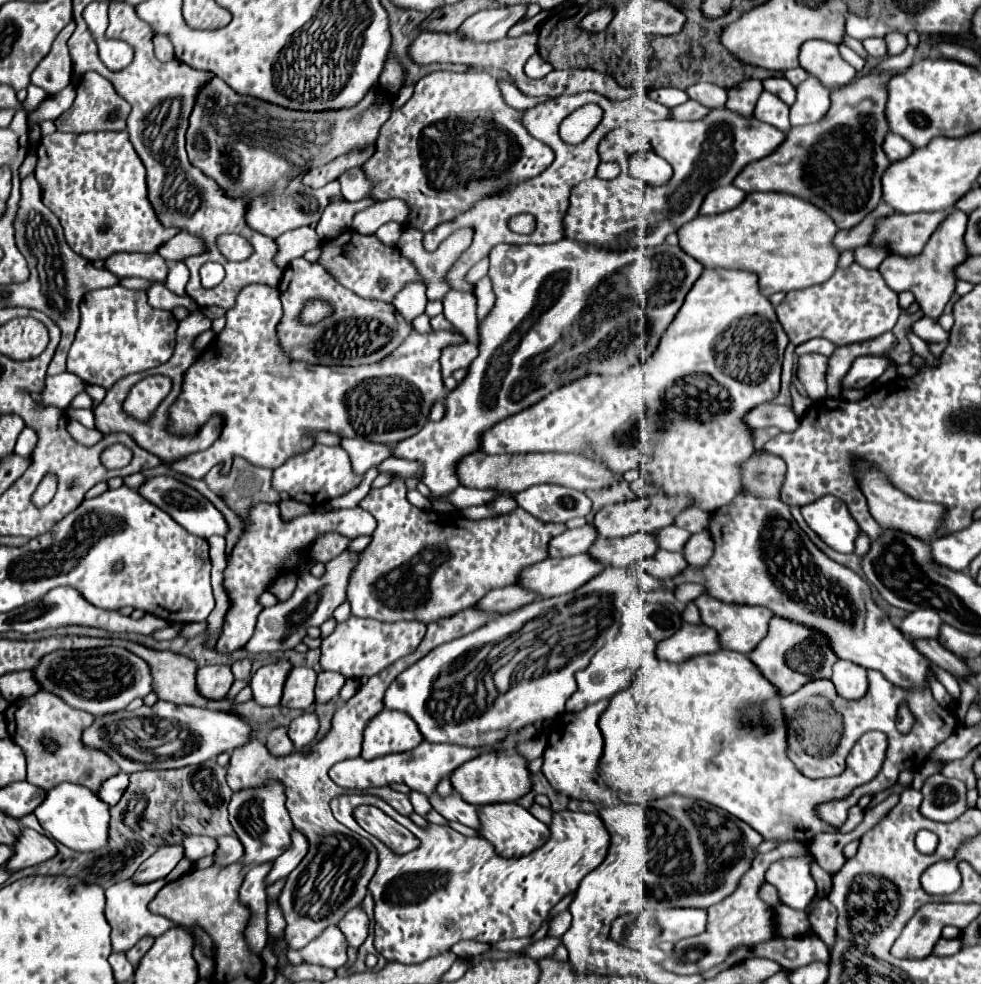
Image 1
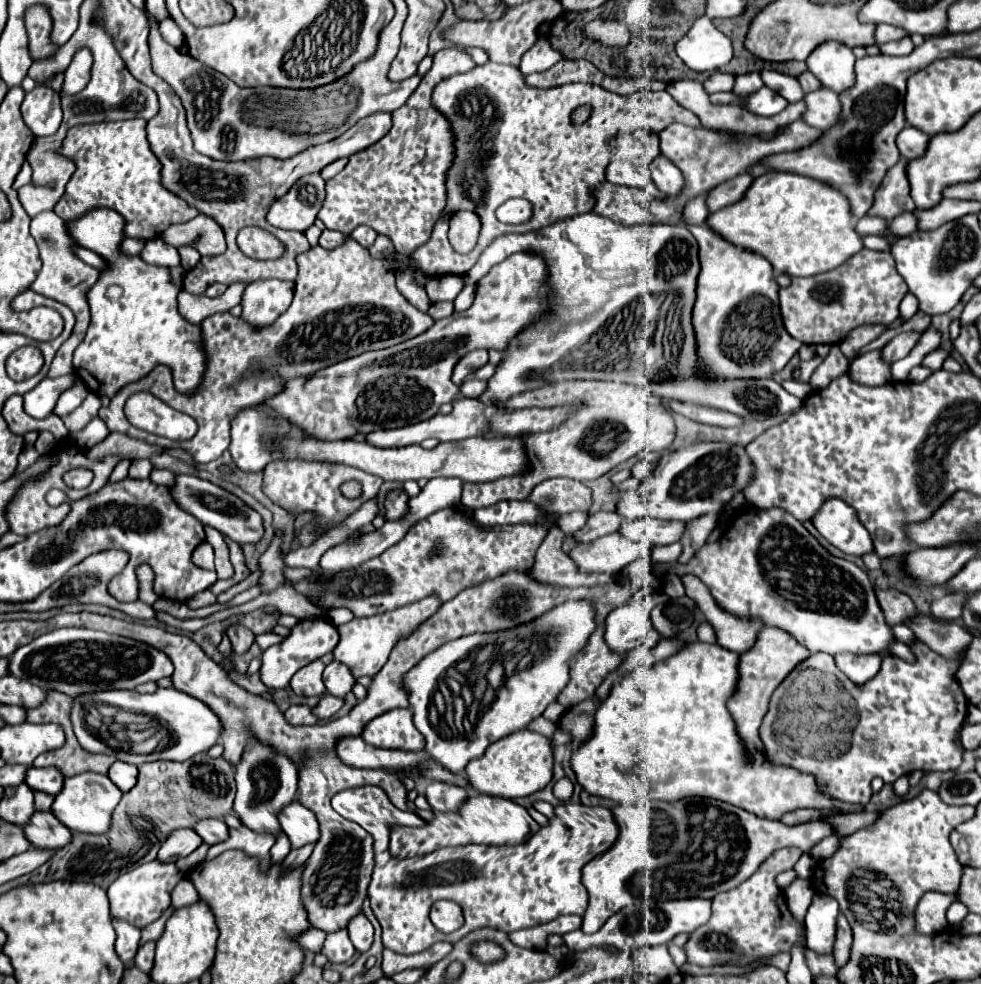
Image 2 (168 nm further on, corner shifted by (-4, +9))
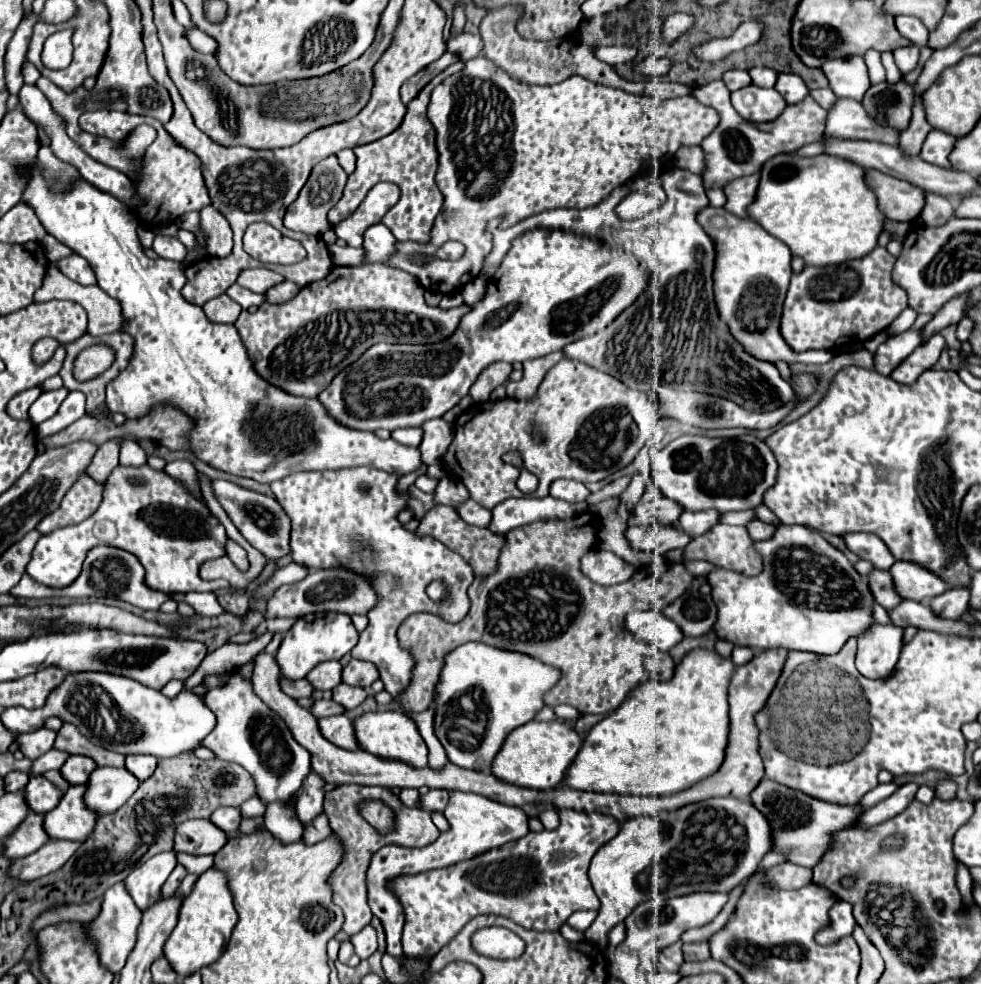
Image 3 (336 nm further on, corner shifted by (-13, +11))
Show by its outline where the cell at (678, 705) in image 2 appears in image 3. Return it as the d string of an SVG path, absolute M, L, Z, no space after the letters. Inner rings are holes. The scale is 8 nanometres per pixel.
M694 648L692 652L688 652L682 662L676 666L674 676L666 682L656 682L656 680L646 680L642 684L638 684L628 696L626 700L612 712L608 714L604 720L600 720L596 726L592 726L592 730L586 734L584 744L578 752L578 756L574 758L574 762L568 768L568 786L574 790L590 790L590 792L614 792L614 794L636 794L636 796L664 796L664 794L676 794L682 792L690 786L694 786L696 782L712 776L724 762L726 756L726 744L728 744L728 680L734 674L734 662L732 658L722 658L718 652L714 650L706 650L706 648Z

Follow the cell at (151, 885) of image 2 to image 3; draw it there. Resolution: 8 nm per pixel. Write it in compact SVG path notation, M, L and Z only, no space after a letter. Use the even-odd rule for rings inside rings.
M162 852L126 876L126 892L130 892L130 898L142 912L162 900L162 886L176 864L178 860L174 852Z

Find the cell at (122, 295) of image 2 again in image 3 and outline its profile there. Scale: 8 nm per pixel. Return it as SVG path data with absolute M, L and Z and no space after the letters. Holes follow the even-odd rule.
M36 166L22 200L36 210L36 216L40 218L48 234L52 234L90 262L96 272L98 286L122 304L124 324L120 332L126 332L134 338L134 352L130 356L130 364L106 386L106 404L112 412L122 412L128 418L136 418L146 414L156 402L174 402L176 406L186 410L186 414L196 418L196 428L192 430L190 440L194 446L192 452L200 460L222 472L252 478L264 484L300 470L374 466L378 470L396 472L398 476L402 476L416 472L422 466L418 448L398 444L392 438L380 440L374 432L350 430L346 426L340 426L326 414L324 406L318 400L286 394L284 390L262 380L254 372L236 328L232 324L210 322L204 316L202 308L184 300L184 266L172 260L150 260L144 254L136 232L138 220L112 194L94 188L86 180L78 180L76 184L72 184L66 194L50 194L48 182L40 176L40 168Z

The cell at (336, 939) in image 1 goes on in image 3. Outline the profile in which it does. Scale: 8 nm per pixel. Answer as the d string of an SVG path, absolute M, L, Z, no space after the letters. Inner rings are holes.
M350 940L340 942L340 954L338 954L338 960L340 960L342 964L348 964L348 966L356 966L356 964L360 962L360 958L356 956L356 952L354 952Z

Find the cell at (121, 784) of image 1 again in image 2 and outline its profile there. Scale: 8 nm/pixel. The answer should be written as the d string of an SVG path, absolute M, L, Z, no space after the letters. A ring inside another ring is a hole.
M115 762L111 768L109 768L109 778L123 790L131 790L137 782L137 766L133 764L127 764L127 762Z

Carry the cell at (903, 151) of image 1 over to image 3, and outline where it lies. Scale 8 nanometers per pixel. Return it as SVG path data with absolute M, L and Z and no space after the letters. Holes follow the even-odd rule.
M932 130L930 136L926 136L926 140L924 140L920 158L926 160L926 162L930 162L930 164L936 164L936 166L950 168L948 154L952 152L954 142L956 142L954 136L946 134L946 132L942 132L942 130Z

